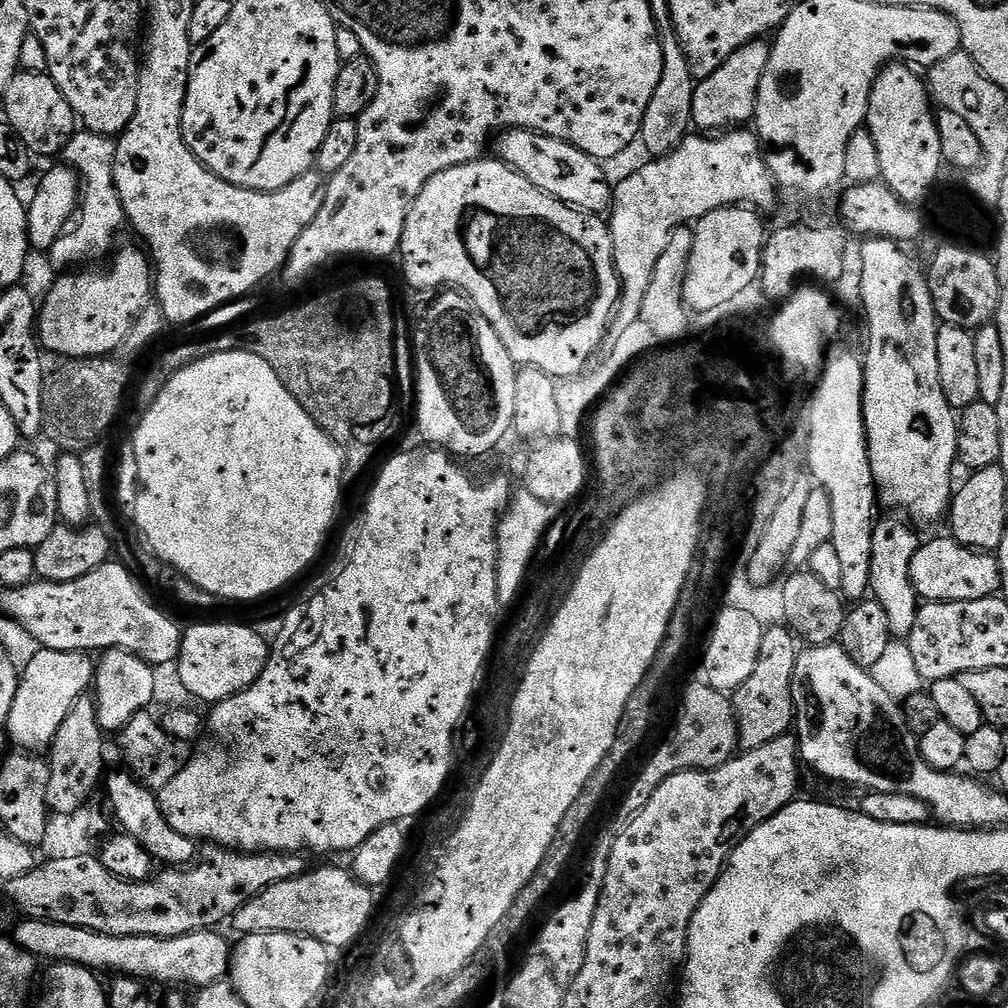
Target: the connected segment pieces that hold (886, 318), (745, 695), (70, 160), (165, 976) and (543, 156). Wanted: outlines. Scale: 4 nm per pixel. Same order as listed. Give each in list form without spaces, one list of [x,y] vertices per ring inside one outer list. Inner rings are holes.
[[[868,238],[863,241],[860,248],[860,300],[864,303],[864,312],[868,315],[868,356],[863,357],[864,362],[864,429],[868,435],[868,457],[872,467],[872,478],[878,489],[881,501],[885,500],[892,508],[901,508],[913,521],[936,520],[940,515],[947,513],[950,501],[954,495],[952,484],[952,464],[957,463],[956,458],[956,421],[957,413],[944,400],[942,386],[938,378],[938,358],[936,357],[936,330],[938,321],[934,302],[930,298],[928,277],[920,268],[903,252],[901,245],[895,240],[882,240]]]
[[[765,627],[762,650],[758,650],[754,674],[750,674],[750,678],[746,678],[746,682],[742,682],[742,686],[731,693],[741,749],[766,746],[766,742],[774,742],[774,738],[785,735],[793,727],[792,675],[798,655],[796,642],[798,643],[797,637],[787,627]]]
[[[87,130],[76,131],[64,148],[63,163],[79,175],[82,195],[70,230],[57,238],[52,248],[47,249],[46,256],[52,259],[54,267],[60,268],[56,270],[68,270],[85,262],[96,262],[99,261],[96,260],[99,256],[107,257],[113,251],[112,239],[115,238],[116,231],[126,224],[124,207],[118,198],[114,182],[115,153],[116,140],[113,137],[94,134]],[[83,260],[88,261],[83,262]]]
[[[24,918],[15,925],[14,943],[41,961],[77,964],[100,974],[112,972],[134,976],[144,982],[157,980],[160,984],[172,984],[168,986],[207,986],[221,983],[230,972],[232,948],[227,938],[220,934],[216,930],[205,930],[174,938],[111,936],[78,926],[66,926],[62,922]]]
[[[509,128],[495,137],[495,155],[503,164],[525,176],[530,183],[564,204],[589,214],[604,214],[612,207],[613,185],[604,177],[601,161],[588,156],[565,140],[531,132],[529,128]],[[500,136],[500,137],[498,137]]]

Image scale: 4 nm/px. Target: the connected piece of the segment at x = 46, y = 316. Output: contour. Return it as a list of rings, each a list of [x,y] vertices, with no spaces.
[[[128,244],[125,248],[119,248],[115,249],[114,255],[107,261],[108,268],[88,266],[83,270],[57,275],[60,277],[53,282],[44,304],[42,300],[38,308],[38,339],[47,351],[49,348],[60,356],[68,356],[64,358],[104,358],[115,353],[112,351],[123,340],[125,343],[131,337],[133,326],[154,296],[154,265],[143,247],[140,249]]]

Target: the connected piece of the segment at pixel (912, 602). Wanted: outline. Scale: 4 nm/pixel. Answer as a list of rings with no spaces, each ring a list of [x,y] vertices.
[[[888,516],[885,520],[880,518],[873,523],[873,557],[870,558],[870,592],[886,612],[886,622],[896,638],[907,638],[914,628],[918,611],[918,597],[910,582],[910,562],[922,540],[916,537],[915,530],[911,528],[913,525],[907,519],[904,520]]]

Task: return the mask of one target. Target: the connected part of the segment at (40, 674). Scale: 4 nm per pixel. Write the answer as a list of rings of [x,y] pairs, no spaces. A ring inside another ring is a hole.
[[[46,647],[36,651],[20,673],[20,685],[10,710],[6,736],[16,743],[13,745],[39,753],[51,745],[54,734],[58,734],[58,726],[62,726],[66,714],[70,714],[70,706],[93,687],[94,660],[87,651],[67,652]]]

